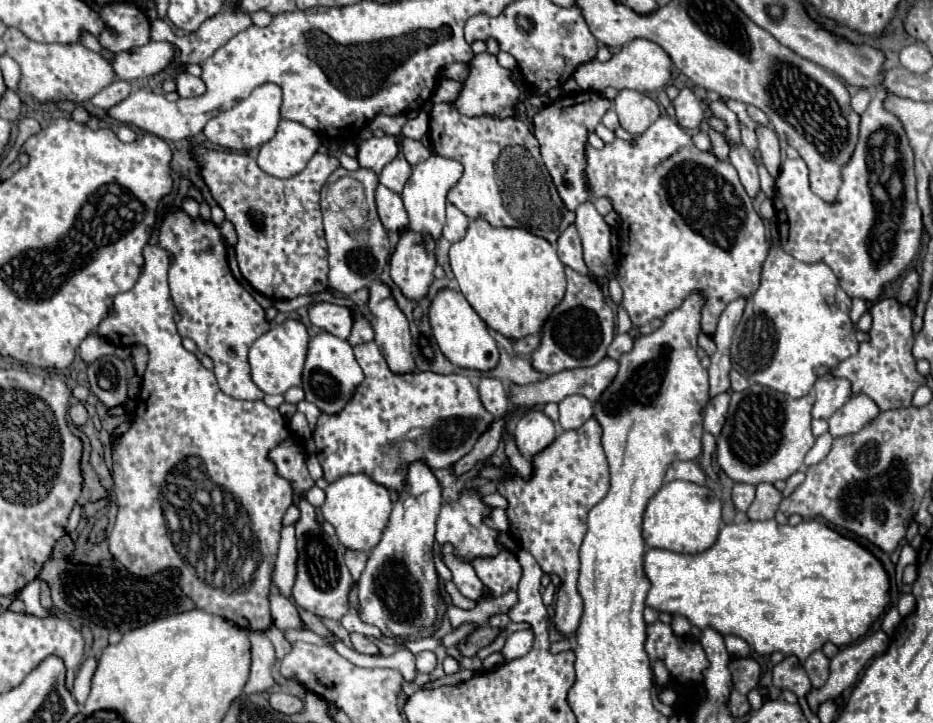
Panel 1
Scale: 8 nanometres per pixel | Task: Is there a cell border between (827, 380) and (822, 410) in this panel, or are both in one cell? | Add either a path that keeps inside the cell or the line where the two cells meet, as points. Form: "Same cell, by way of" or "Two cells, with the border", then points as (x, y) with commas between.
Same cell, by way of (827, 395)

